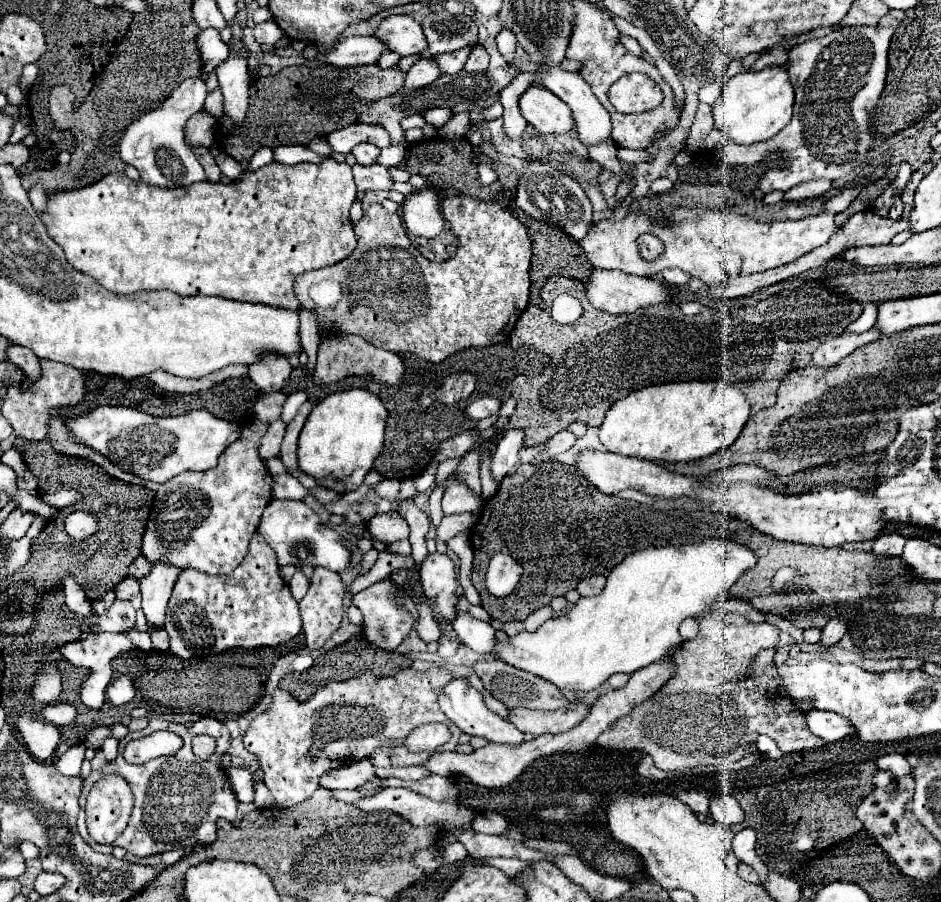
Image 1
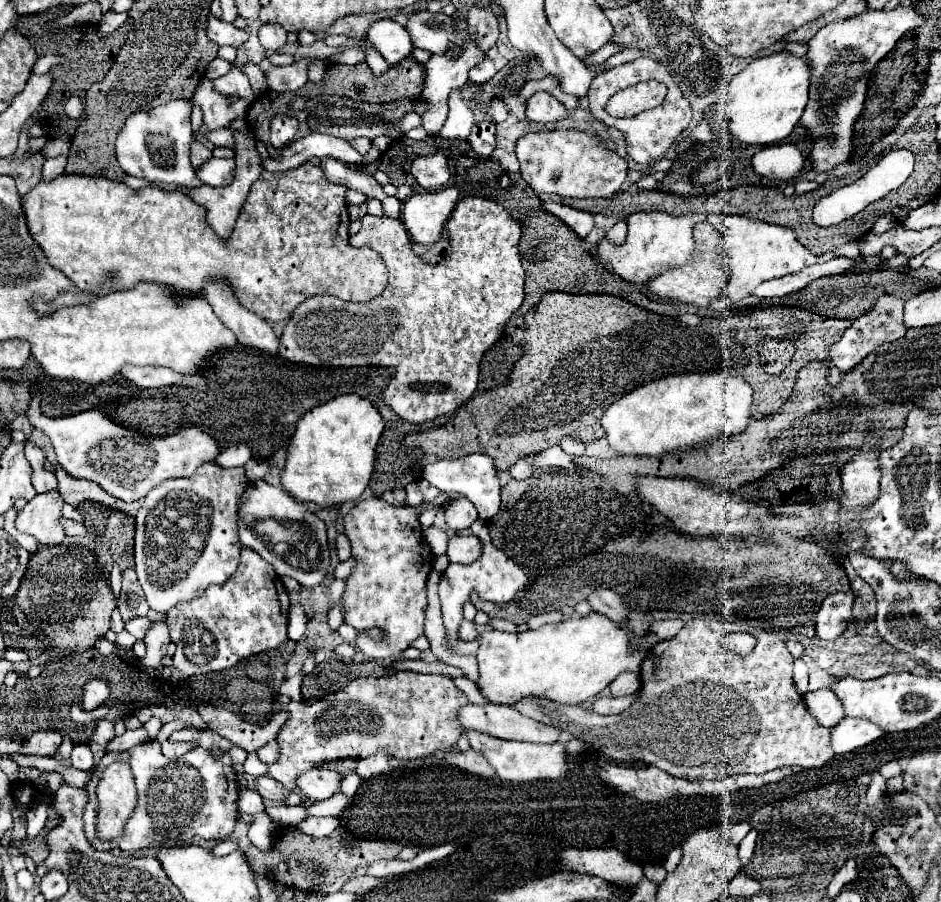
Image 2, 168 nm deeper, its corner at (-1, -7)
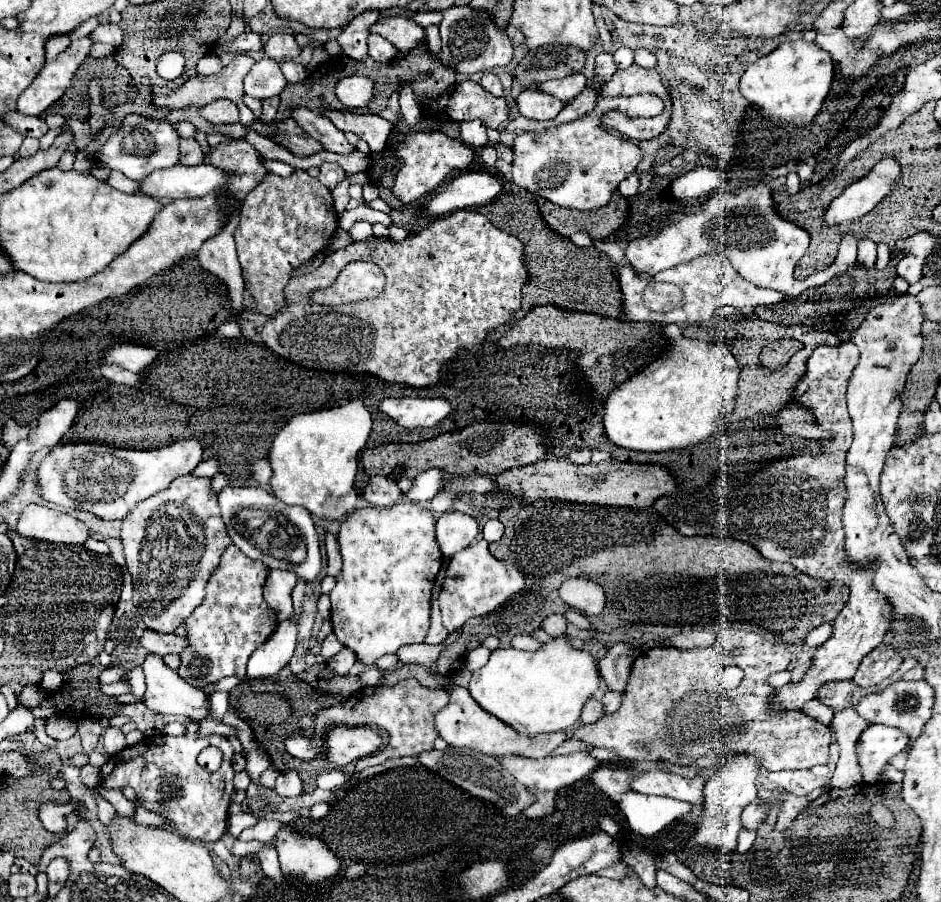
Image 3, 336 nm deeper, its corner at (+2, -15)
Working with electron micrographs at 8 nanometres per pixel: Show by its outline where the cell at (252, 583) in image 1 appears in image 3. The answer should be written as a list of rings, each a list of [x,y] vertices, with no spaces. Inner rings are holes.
[[[235,545],[221,555],[221,563],[207,583],[205,601],[185,621],[187,647],[181,653],[181,667],[177,673],[189,685],[203,687],[229,675],[241,677],[239,673],[245,673],[251,653],[273,635],[277,613],[263,597],[267,573],[269,569],[261,561],[245,557]]]

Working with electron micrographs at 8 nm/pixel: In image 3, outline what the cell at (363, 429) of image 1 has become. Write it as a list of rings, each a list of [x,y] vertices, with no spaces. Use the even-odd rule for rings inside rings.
[[[361,401],[291,417],[275,437],[269,453],[273,467],[269,485],[273,495],[287,505],[301,505],[311,515],[323,519],[347,517],[357,505],[357,491],[353,487],[357,457],[371,435],[371,427],[371,413]]]

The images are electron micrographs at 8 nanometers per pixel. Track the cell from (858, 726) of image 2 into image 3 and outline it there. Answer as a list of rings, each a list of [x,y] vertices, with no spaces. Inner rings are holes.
[[[869,725],[857,741],[857,759],[861,765],[861,775],[865,783],[879,783],[881,769],[889,763],[893,755],[903,751],[909,737],[895,727]]]

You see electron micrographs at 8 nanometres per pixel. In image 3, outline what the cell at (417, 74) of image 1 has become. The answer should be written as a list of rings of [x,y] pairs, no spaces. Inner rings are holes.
[[[467,5],[445,9],[439,29],[441,29],[443,47],[437,57],[447,69],[453,69],[453,71],[457,69],[463,75],[473,75],[479,71],[493,71],[495,67],[503,67],[511,61],[513,45],[509,37],[497,31],[497,27],[493,27],[493,23],[485,19],[485,15],[481,15],[479,11],[473,11]]]

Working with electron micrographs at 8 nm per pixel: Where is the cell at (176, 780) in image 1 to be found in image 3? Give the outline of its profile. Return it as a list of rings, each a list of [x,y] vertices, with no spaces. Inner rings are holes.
[[[187,721],[185,729],[187,729],[187,733],[177,735],[177,737],[171,737],[171,735],[145,737],[135,747],[127,747],[121,753],[113,755],[101,767],[101,787],[103,789],[133,789],[137,807],[145,807],[147,811],[153,811],[153,813],[157,813],[157,815],[167,819],[163,829],[171,829],[173,833],[177,833],[181,837],[187,837],[191,841],[215,843],[227,833],[227,813],[229,813],[231,795],[233,795],[233,767],[231,767],[233,747],[221,735],[209,735],[209,737],[197,739],[195,737],[197,723],[193,723],[193,721]],[[209,745],[215,745],[215,747],[219,747],[223,751],[223,765],[221,765],[221,769],[217,773],[207,773],[197,765],[197,755]]]

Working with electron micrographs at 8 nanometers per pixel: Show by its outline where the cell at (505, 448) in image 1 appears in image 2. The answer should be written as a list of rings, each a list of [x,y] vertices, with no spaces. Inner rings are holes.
[[[464,455],[464,457],[458,457],[458,459],[442,459],[442,461],[426,465],[422,477],[430,485],[434,485],[434,487],[438,487],[446,493],[460,493],[462,497],[470,499],[476,505],[480,519],[488,521],[500,509],[500,483],[498,483],[496,473],[498,471],[494,467],[494,461],[488,459],[486,455]]]

